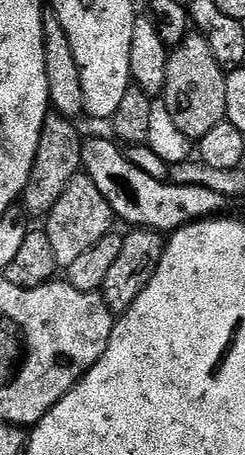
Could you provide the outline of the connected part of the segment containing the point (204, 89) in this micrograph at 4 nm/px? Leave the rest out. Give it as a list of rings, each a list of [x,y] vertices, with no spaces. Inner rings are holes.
[[[193,30],[172,49],[167,62],[167,82],[163,99],[171,114],[172,121],[179,130],[192,142],[199,142],[203,134],[209,133],[219,122],[226,120],[227,114],[227,82],[226,69],[211,54],[211,46],[207,46],[207,38]]]

